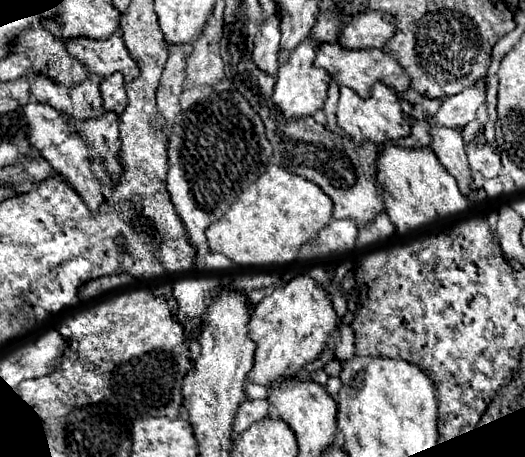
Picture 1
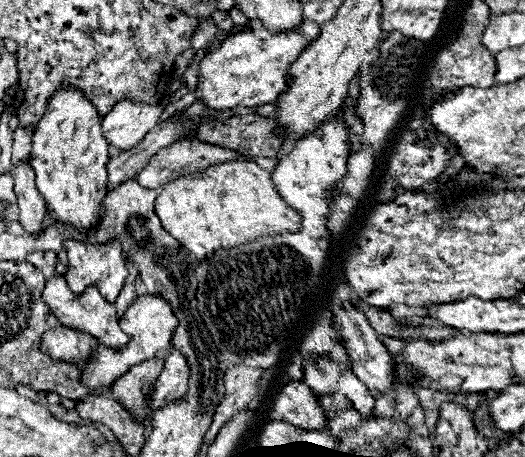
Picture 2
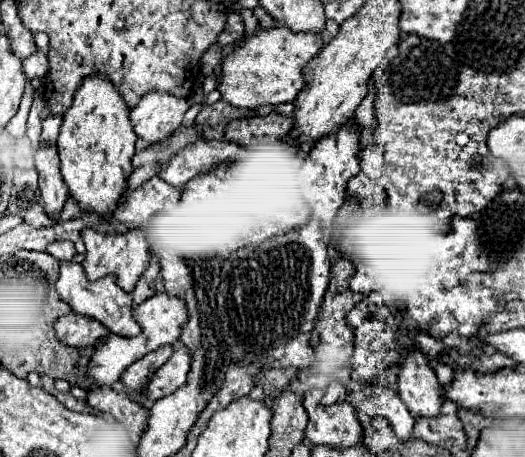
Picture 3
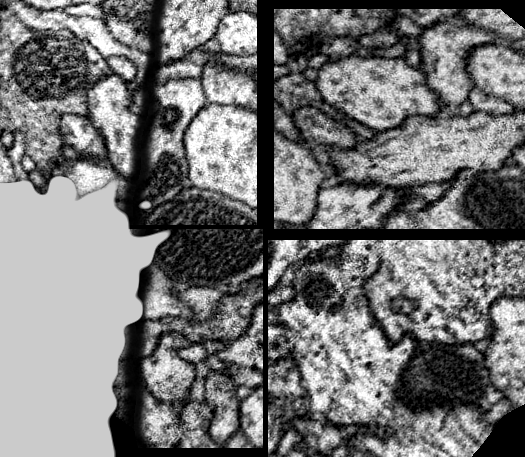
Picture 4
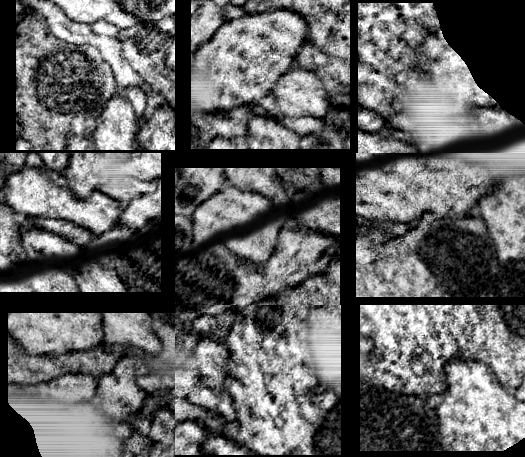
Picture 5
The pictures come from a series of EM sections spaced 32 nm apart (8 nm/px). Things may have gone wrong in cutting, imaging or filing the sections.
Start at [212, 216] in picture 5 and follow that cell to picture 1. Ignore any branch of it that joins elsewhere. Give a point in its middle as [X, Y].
[262, 230]

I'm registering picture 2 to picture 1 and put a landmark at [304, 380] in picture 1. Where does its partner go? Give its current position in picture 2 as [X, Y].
[255, 18]

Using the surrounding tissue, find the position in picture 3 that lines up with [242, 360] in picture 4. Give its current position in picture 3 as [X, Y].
[372, 366]

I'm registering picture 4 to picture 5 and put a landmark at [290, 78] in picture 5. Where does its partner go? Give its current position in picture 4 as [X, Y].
[232, 20]

